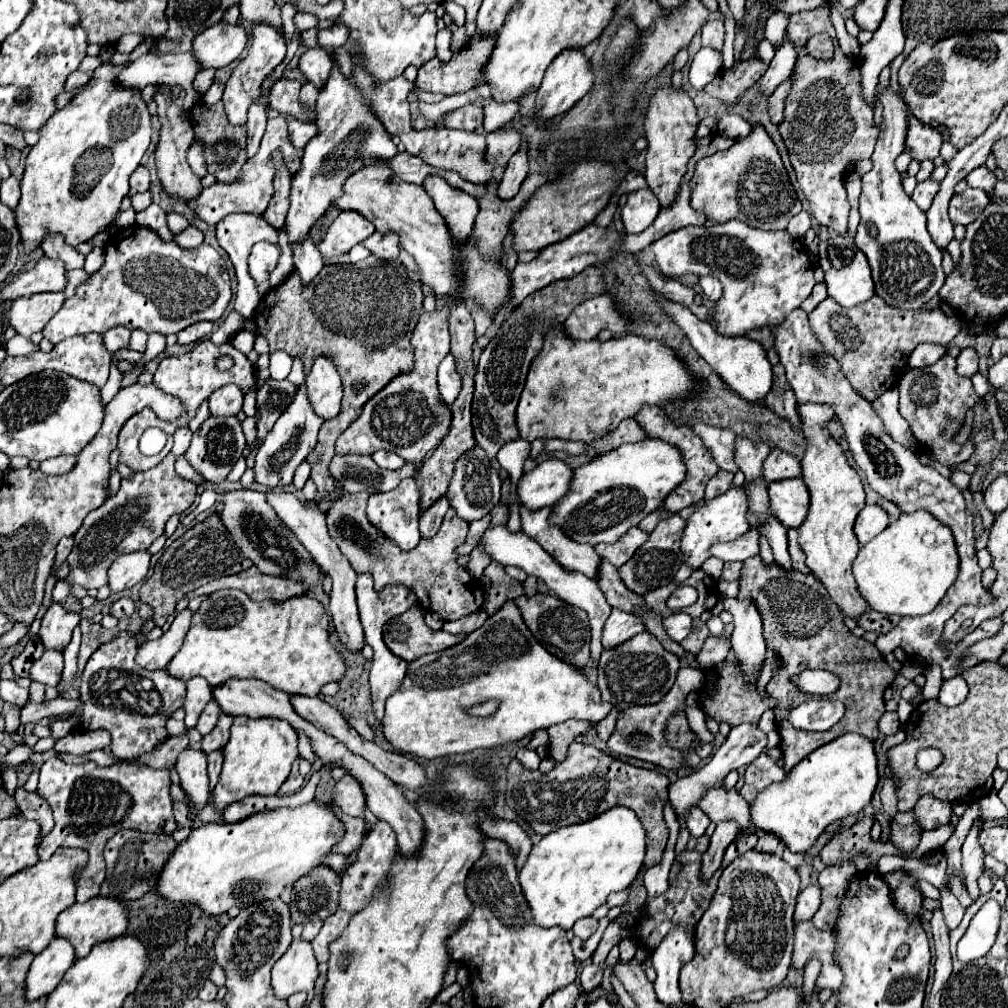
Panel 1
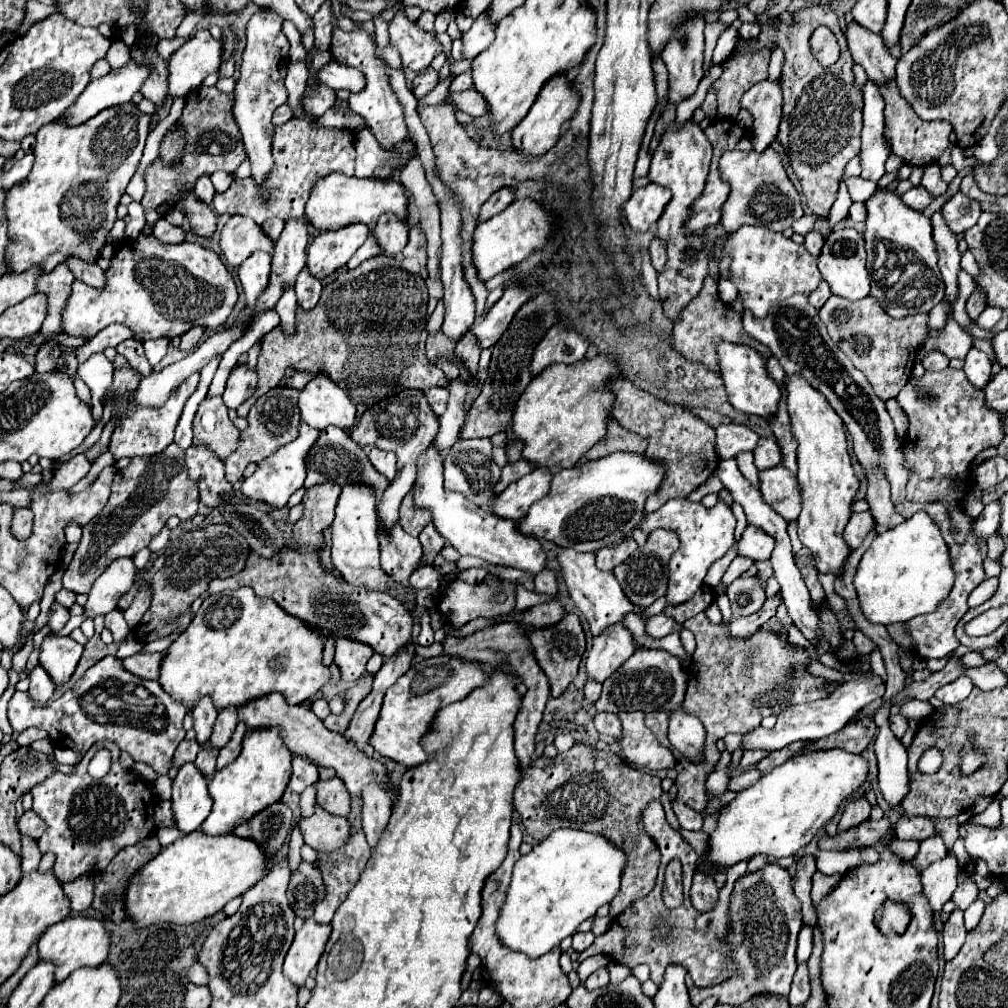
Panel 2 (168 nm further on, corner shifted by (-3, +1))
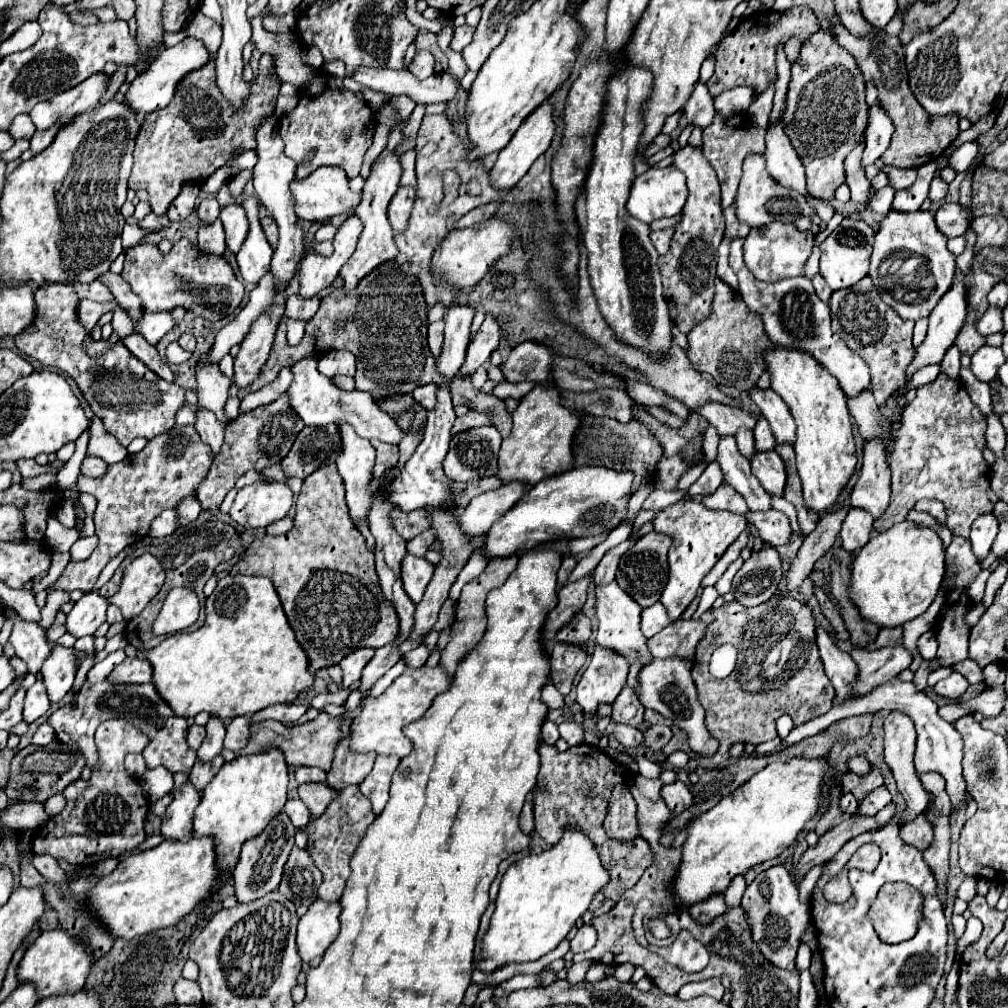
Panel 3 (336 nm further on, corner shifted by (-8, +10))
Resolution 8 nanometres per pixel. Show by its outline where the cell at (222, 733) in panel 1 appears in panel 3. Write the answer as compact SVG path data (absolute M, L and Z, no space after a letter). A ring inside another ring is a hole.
M222 756L214 758L214 762L196 762L194 768L192 768L192 772L190 772L190 782L194 784L194 788L198 792L202 792L210 784L210 780L218 774L218 770L222 768L222 764L224 764Z

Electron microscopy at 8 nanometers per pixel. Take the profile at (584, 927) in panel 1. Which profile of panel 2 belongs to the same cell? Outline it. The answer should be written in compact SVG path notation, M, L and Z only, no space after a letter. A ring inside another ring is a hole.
M579 931L579 933L573 935L573 949L575 951L585 951L593 941L595 941L595 935L591 931L587 931L587 933Z

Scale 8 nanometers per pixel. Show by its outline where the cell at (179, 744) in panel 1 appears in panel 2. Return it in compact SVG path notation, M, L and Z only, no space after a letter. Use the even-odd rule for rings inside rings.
M183 739L183 743L175 749L175 755L173 755L173 765L171 765L171 769L169 769L168 772L168 776L171 780L174 780L177 776L179 765L193 761L193 759L197 757L199 749L201 749L201 745L199 745L197 741L187 741L187 739Z

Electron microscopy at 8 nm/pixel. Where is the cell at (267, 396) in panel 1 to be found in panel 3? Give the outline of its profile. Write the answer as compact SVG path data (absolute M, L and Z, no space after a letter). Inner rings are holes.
M286 394L278 398L278 402L272 402L270 406L260 406L260 410L252 410L250 414L242 414L236 420L228 422L226 426L226 438L224 444L214 458L214 464L208 472L208 476L198 484L196 498L202 504L202 510L216 510L224 502L226 494L234 488L236 480L246 474L248 470L264 470L274 464L280 464L286 454L290 452L290 446L294 444L294 438L304 428L304 422L286 406Z

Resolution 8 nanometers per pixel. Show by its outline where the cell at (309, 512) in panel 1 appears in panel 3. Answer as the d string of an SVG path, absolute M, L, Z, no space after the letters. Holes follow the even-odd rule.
M366 648L366 650L356 650L356 652L352 652L350 656L346 656L346 658L340 662L340 668L342 668L342 672L344 672L344 682L342 682L344 688L348 688L350 684L354 684L354 682L358 682L358 680L362 678L362 670L364 670L364 666L370 662L372 656L374 656L374 650Z

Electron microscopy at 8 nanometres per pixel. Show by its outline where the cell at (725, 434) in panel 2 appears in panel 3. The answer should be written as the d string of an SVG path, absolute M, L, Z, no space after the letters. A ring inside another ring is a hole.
M718 402L704 404L704 406L696 408L694 412L698 412L712 426L716 426L716 430L718 430L720 436L728 436L728 434L732 436L742 426L746 426L746 428L752 430L754 424L756 424L756 420L746 410L734 408L734 406L724 406L724 404L718 404Z

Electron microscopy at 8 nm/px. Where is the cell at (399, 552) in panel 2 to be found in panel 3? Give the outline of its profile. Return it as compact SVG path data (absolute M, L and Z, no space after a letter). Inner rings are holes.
M406 554L404 562L402 562L402 582L404 582L406 594L410 596L410 600L414 604L418 604L422 600L424 588L428 586L432 572L434 572L434 566L428 564L424 558Z

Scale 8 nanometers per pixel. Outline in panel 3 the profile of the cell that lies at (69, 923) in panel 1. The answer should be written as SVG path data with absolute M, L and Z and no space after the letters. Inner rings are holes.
M64 930L42 932L34 944L26 950L24 958L18 964L18 984L32 984L36 988L38 1000L58 996L58 994L74 994L82 990L86 982L86 974L92 966L92 954L88 954L86 946L74 938L70 938Z

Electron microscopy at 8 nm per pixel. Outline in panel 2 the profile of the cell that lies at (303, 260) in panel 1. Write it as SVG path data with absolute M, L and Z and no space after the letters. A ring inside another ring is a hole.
M307 267L299 273L295 281L295 293L297 293L297 305L303 309L313 309L321 297L321 279L317 279Z

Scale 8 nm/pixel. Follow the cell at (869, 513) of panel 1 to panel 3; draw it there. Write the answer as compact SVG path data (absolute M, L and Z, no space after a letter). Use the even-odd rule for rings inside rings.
M850 508L850 514L846 516L846 522L842 524L840 538L844 540L844 548L854 552L868 544L870 534L874 530L874 516L866 510Z

